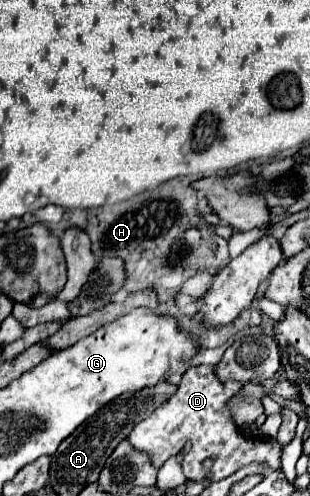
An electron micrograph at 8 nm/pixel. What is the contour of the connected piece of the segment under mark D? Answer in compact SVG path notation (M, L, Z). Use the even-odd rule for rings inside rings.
M190 366L178 390L168 398L166 404L158 406L154 414L138 422L128 440L136 450L142 450L150 456L156 468L162 466L164 460L178 454L186 442L192 444L190 452L184 456L182 468L188 480L202 480L204 476L212 476L212 480L222 480L234 474L238 468L250 462L266 462L270 468L280 468L280 444L268 444L258 438L244 438L238 432L238 426L232 422L226 402L240 390L240 382L220 382L214 376L214 366ZM214 456L214 466L210 470L202 470L202 460Z

